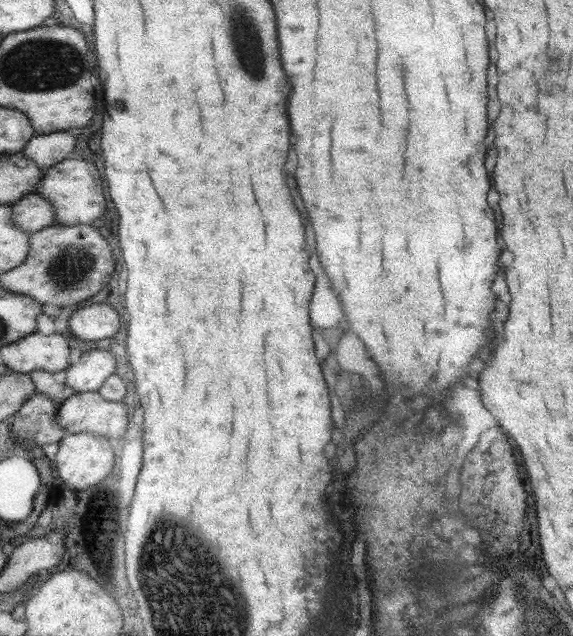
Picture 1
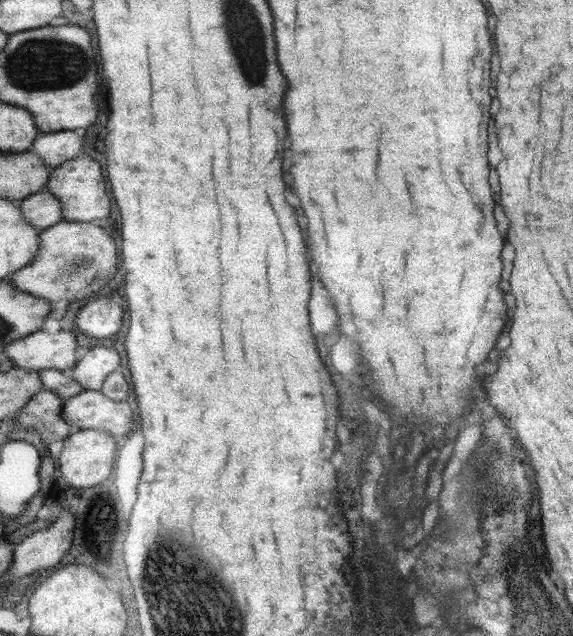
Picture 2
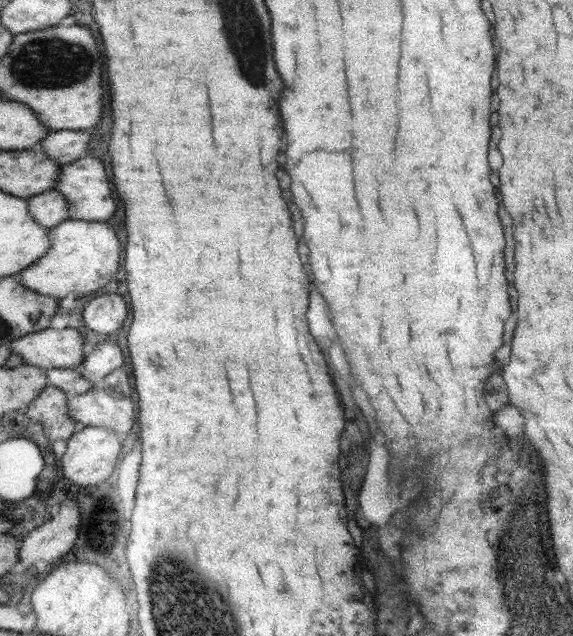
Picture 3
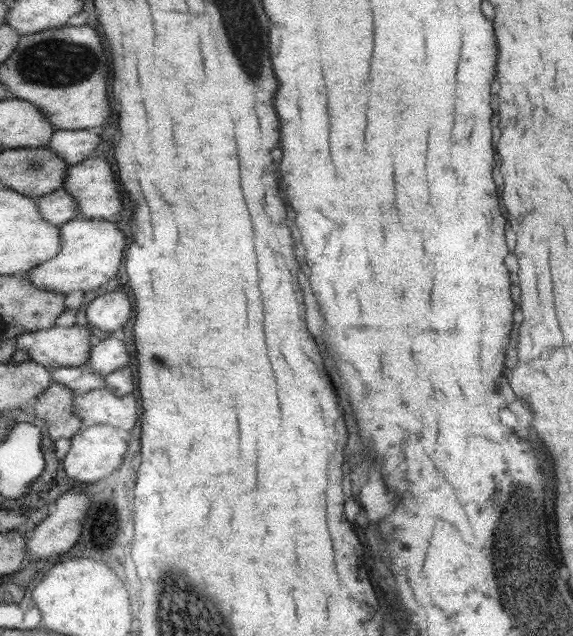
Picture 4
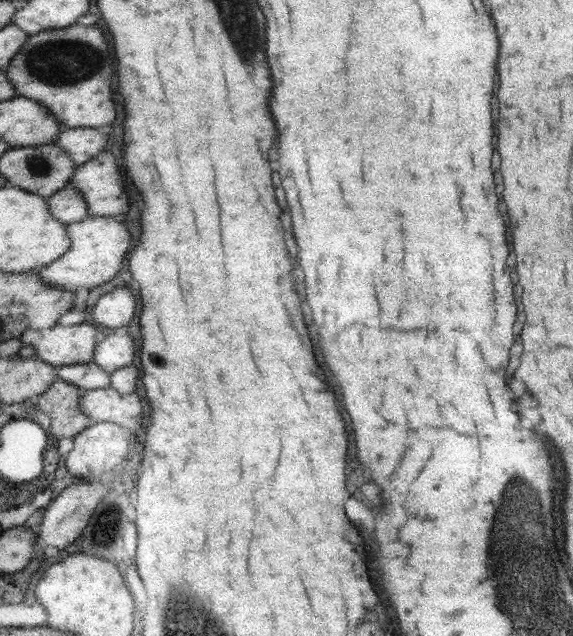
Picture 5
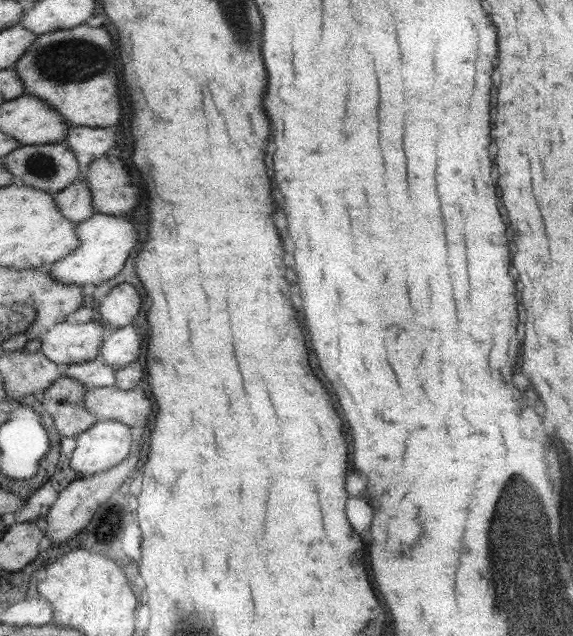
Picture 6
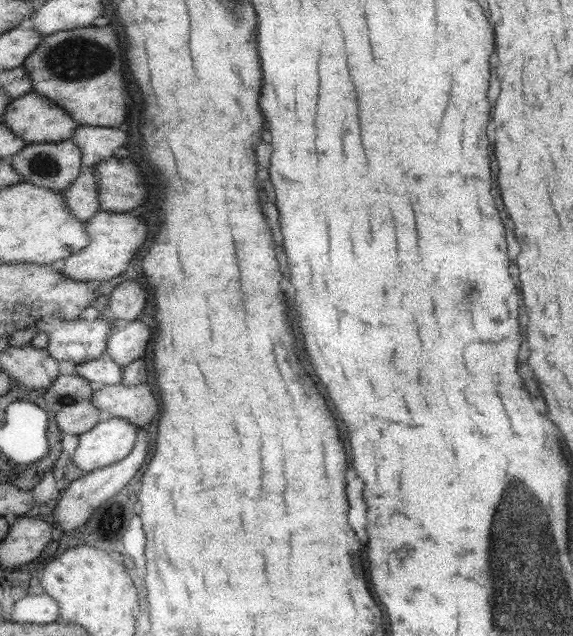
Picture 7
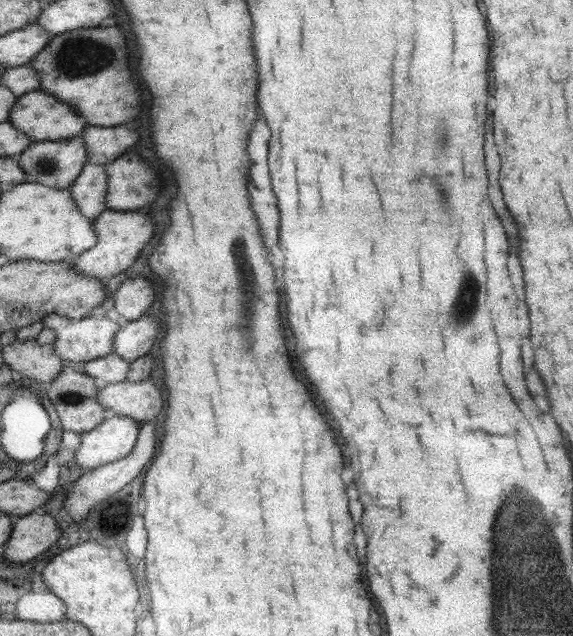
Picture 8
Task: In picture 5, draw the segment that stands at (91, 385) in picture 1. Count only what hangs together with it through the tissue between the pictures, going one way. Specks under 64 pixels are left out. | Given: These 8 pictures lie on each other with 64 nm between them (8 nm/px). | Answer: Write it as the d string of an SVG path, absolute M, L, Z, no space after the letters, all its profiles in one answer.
M128 333L123 336L110 334L94 348L93 362L108 373L131 366L134 362L133 344L134 339Z

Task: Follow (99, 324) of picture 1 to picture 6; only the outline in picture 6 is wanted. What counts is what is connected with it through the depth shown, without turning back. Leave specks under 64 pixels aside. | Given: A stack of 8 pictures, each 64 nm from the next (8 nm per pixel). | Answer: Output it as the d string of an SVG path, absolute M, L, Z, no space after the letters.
M120 284L98 305L98 313L106 326L116 329L132 324L142 306L142 296L132 284Z

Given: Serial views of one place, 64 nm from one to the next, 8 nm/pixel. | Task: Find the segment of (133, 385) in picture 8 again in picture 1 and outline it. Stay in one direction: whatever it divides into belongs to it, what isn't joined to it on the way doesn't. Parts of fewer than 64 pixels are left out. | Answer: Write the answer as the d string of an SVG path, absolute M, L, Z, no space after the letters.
M98 390L74 393L70 398L63 400L59 405L54 421L60 427L66 428L68 433L88 432L105 436L108 440L121 443L126 430L131 427L128 424L128 407L121 402L104 399Z

